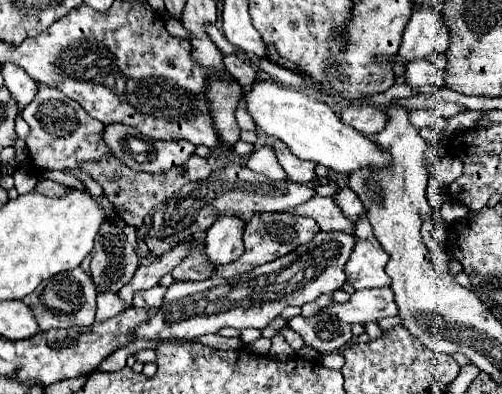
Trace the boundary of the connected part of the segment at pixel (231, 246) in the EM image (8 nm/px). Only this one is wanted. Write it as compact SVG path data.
M219 213L213 225L205 231L205 255L217 267L221 263L231 263L243 253L243 231L245 219L239 215L227 217Z

